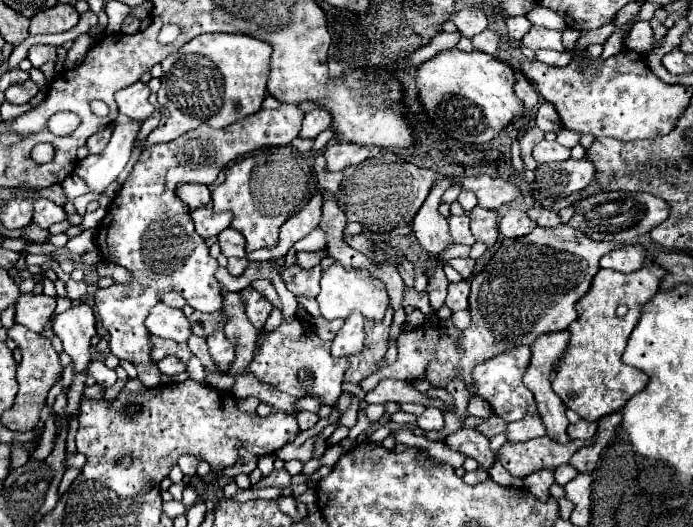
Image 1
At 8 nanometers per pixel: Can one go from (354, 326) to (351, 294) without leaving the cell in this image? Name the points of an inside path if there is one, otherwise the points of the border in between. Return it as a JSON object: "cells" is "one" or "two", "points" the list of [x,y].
{"cells":"two","points":[[345,319],[354,310],[359,310],[367,319]]}

